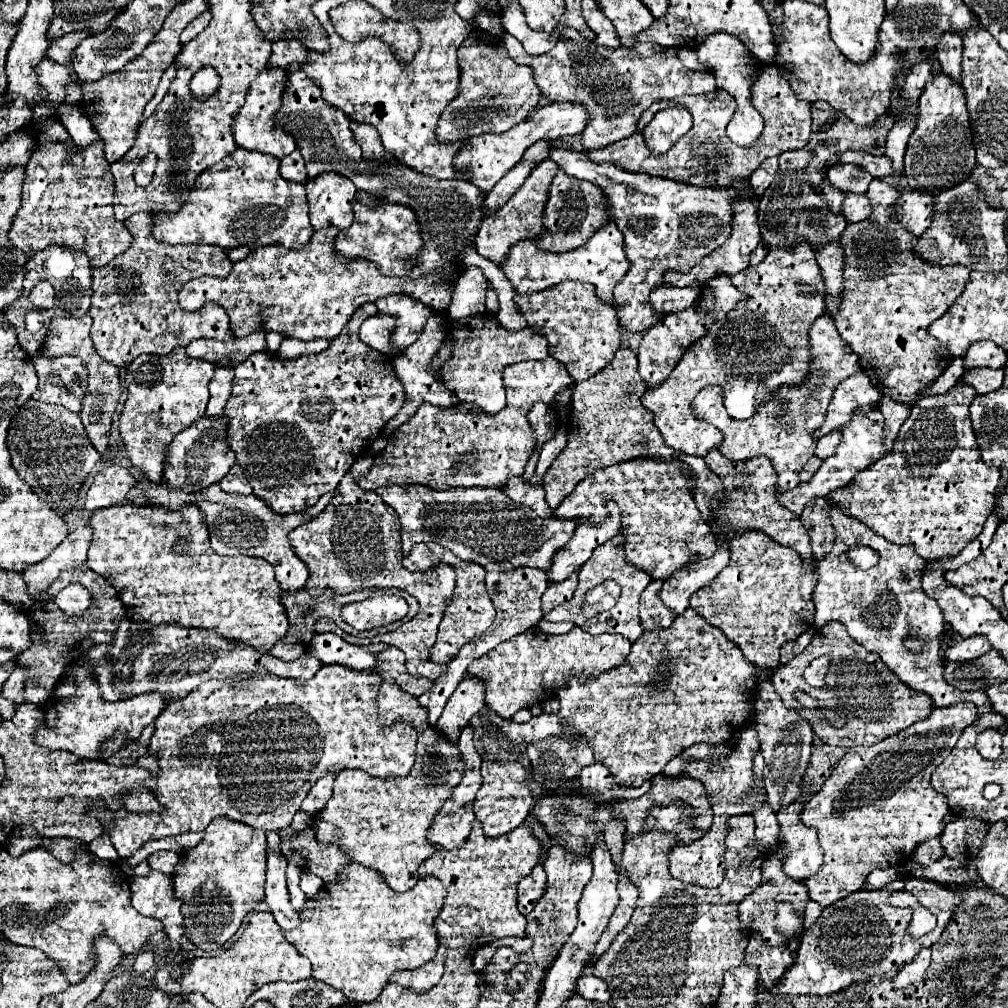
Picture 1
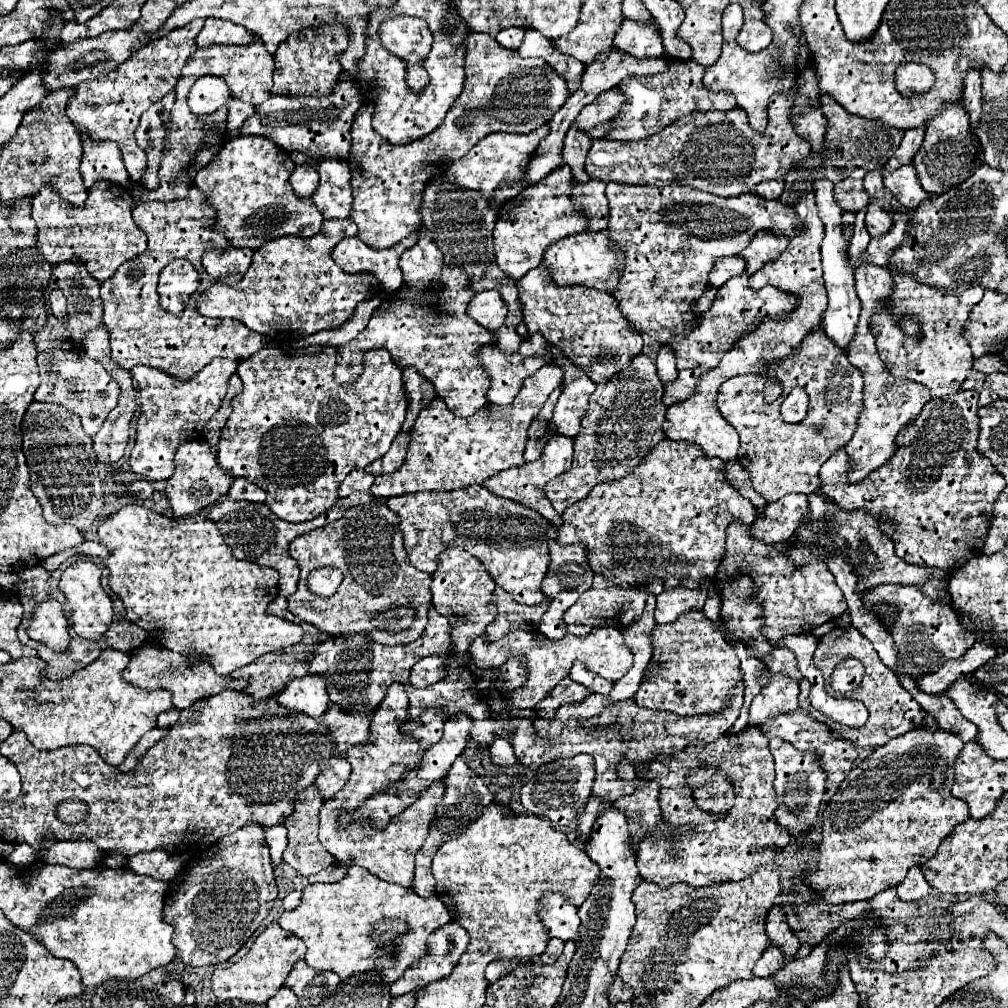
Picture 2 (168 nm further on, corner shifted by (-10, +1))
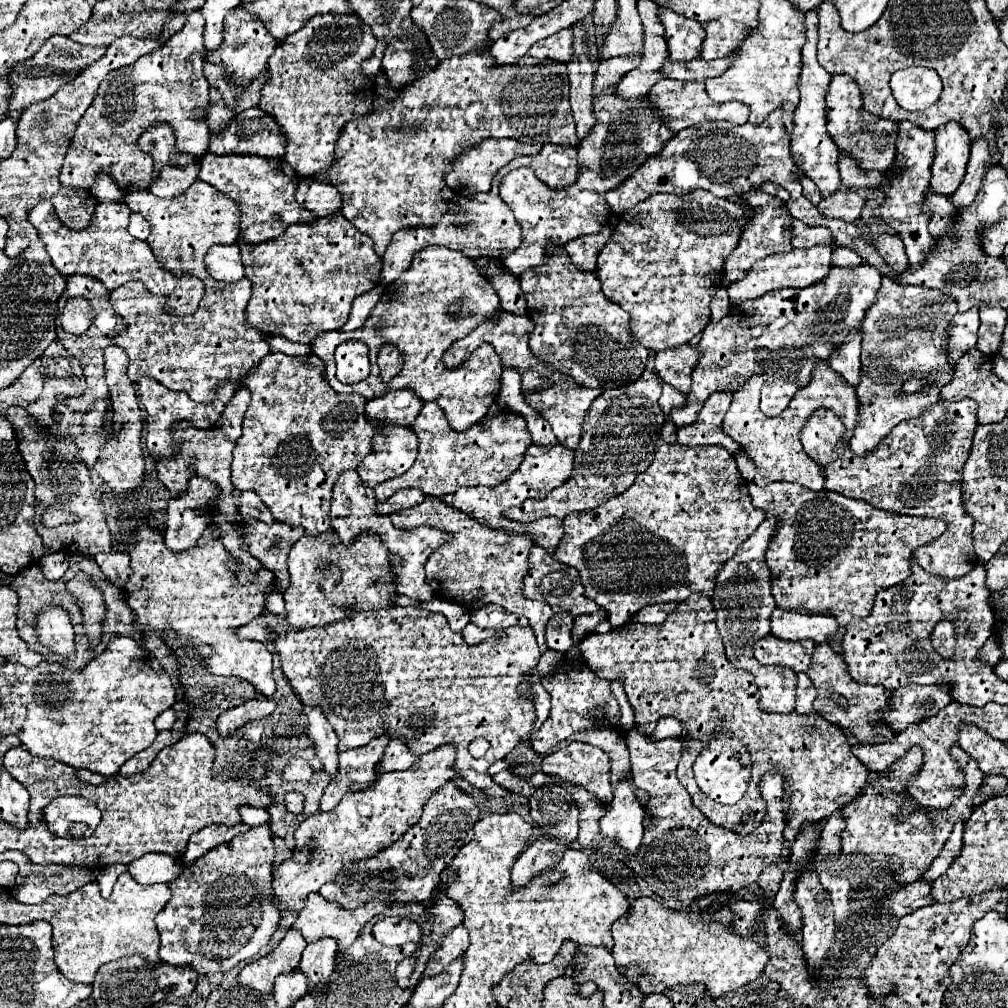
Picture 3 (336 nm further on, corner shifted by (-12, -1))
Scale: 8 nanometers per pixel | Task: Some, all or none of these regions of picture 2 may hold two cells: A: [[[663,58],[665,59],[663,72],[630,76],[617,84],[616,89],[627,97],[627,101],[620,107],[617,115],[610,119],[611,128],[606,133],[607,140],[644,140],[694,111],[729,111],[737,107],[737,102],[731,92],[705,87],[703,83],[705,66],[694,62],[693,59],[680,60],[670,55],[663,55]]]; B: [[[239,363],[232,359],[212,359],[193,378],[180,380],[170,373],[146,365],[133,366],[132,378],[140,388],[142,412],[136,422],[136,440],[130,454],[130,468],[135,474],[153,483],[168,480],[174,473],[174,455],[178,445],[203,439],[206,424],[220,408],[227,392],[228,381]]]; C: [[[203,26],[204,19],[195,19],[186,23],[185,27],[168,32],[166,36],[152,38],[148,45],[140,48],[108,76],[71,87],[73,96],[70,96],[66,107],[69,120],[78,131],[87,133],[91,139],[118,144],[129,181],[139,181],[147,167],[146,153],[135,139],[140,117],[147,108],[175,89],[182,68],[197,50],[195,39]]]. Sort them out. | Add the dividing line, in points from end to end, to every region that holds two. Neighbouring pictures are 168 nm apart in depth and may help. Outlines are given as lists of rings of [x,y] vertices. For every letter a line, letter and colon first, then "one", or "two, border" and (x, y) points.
A: one
B: one
C: one

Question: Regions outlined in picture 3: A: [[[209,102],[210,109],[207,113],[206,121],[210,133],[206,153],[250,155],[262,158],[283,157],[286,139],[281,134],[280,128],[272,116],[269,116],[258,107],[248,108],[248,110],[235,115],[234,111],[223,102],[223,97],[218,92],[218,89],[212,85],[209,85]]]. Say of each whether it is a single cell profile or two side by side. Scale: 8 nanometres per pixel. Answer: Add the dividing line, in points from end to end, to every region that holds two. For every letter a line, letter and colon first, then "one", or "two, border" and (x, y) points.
A: two, border (235, 115), (230, 123), (217, 132), (210, 132)

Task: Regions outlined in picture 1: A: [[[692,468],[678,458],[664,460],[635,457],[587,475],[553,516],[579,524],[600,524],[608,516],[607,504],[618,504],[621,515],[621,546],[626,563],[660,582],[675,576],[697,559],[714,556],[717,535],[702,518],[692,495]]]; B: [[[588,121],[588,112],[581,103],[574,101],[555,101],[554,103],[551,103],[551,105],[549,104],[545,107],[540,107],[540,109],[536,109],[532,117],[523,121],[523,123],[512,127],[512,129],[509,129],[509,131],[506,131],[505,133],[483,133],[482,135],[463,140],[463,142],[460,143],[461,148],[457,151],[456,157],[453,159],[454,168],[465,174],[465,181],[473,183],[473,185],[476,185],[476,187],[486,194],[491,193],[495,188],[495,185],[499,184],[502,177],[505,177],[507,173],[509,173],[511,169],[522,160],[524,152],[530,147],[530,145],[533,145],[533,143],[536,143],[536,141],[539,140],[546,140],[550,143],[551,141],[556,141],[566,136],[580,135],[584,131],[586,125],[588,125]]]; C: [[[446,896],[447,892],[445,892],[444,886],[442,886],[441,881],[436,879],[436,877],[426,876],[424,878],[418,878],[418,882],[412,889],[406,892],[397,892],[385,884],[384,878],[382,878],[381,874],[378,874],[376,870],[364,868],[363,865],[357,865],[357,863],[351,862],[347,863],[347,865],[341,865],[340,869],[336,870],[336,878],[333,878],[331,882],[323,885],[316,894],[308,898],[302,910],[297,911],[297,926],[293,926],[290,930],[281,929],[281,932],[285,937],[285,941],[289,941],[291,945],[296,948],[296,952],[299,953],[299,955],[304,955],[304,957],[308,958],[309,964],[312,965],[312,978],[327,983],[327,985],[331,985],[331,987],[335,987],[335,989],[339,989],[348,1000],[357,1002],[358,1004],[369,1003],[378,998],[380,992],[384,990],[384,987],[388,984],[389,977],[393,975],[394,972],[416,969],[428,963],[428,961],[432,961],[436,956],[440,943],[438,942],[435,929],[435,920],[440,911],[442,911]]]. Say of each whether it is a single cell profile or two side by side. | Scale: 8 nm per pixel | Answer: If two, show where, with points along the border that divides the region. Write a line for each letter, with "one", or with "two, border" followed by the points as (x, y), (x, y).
A: one
B: one
C: one

